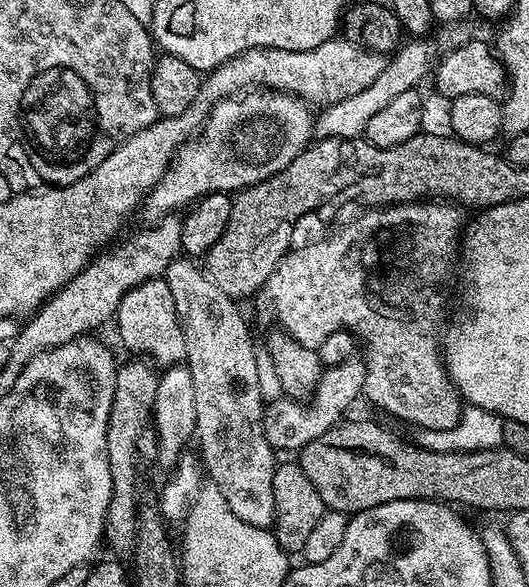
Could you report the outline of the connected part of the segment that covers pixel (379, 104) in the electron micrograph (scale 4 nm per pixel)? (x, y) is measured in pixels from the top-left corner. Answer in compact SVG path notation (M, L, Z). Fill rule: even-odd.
M416 37L405 42L387 60L382 73L378 73L376 80L370 85L370 89L362 89L362 93L354 93L354 97L346 97L346 101L327 104L324 111L315 116L314 135L316 139L358 139L363 136L366 125L373 119L374 113L379 113L385 105L390 105L390 101L407 91L415 91L421 85L424 78L429 78L434 67L432 61L432 47L429 40L424 37Z

